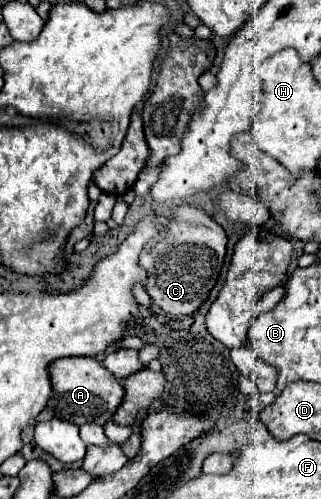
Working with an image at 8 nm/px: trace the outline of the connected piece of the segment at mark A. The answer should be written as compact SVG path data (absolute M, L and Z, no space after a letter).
M67 357L57 359L49 365L49 381L51 381L51 397L47 401L47 409L53 411L57 419L65 419L73 425L97 423L105 425L123 399L123 385L117 377L111 377L103 363L95 357Z

